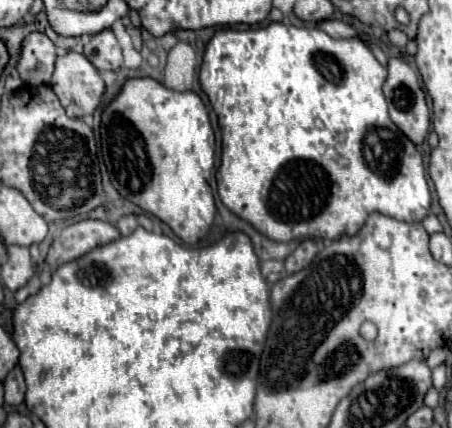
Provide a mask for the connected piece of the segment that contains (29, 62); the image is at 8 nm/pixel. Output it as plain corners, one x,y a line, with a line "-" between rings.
31,32
21,44
17,74
25,84
41,86
51,80
55,66
55,44
43,32

